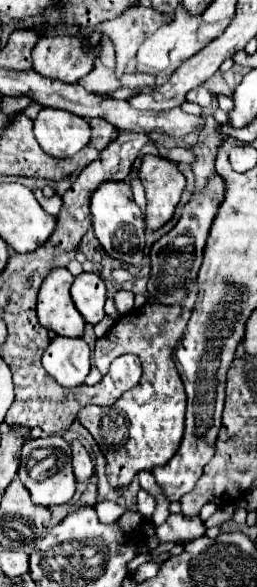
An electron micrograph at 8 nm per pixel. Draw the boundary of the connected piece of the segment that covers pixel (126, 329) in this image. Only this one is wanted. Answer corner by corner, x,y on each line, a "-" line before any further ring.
154,301
122,315
102,339
96,339
92,357
114,359
118,355
132,353
140,357
144,369
140,383
126,391
112,407
84,407
78,413
78,421
90,431
106,455
106,469
112,487
124,487
138,471
150,471
156,465
168,463
182,441
186,393
172,353
188,325
188,319
190,311
186,307
160,305

